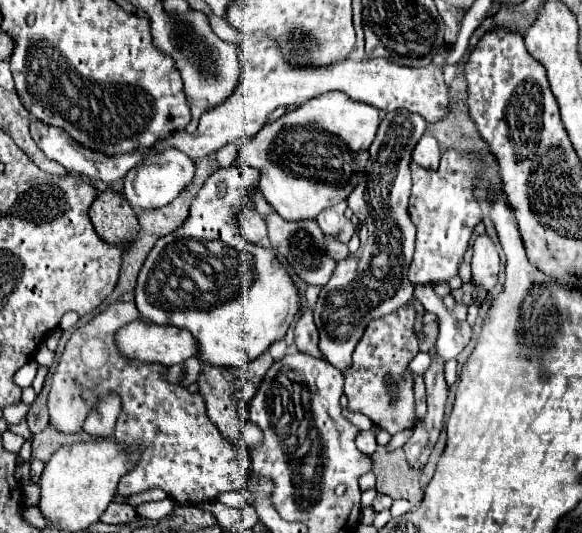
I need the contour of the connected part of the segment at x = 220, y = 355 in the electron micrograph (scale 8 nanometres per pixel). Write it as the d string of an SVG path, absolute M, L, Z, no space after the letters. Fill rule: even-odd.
M231 164L229 168L215 170L193 198L187 220L155 242L137 278L135 304L141 316L153 324L189 330L199 342L199 358L213 366L241 368L259 358L273 342L285 336L301 306L297 284L273 250L251 244L239 234L237 214L243 208L243 196L253 190L257 180L259 172L247 166Z

